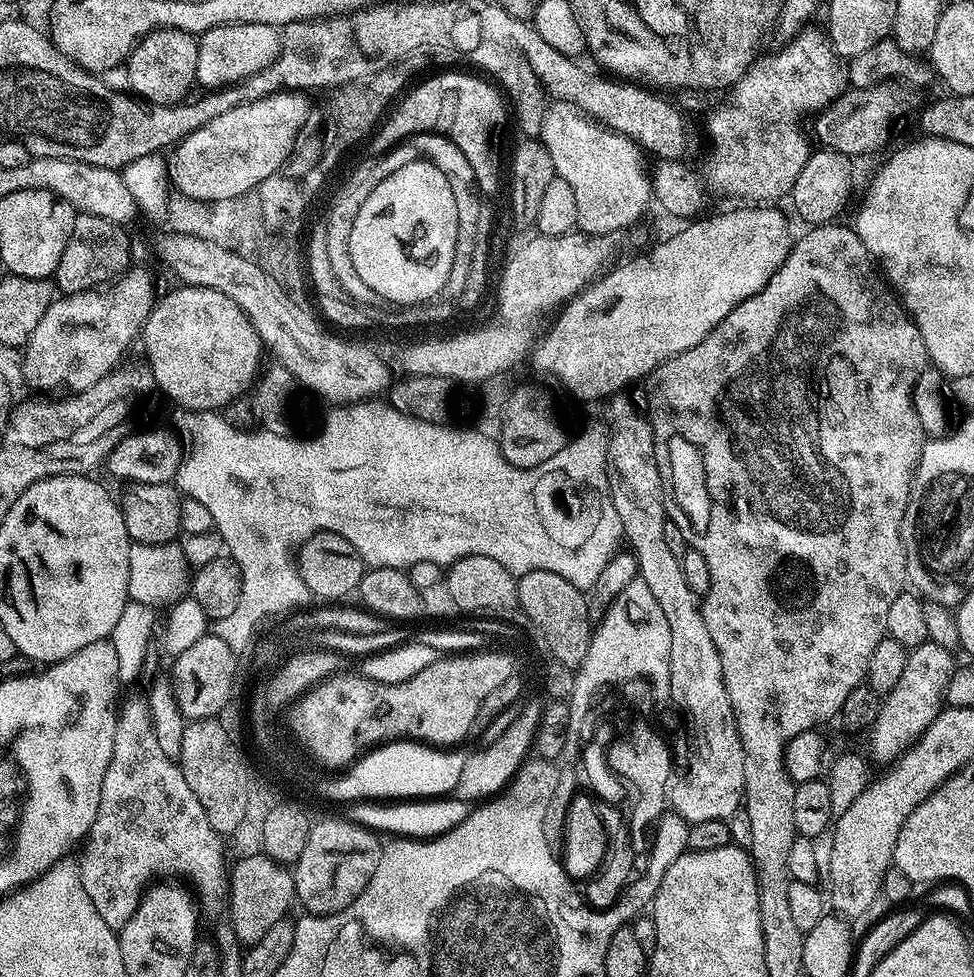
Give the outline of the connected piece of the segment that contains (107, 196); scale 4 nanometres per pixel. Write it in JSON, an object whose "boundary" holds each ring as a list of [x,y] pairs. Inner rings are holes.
{"boundary":[[[32,156],[26,166],[10,167],[10,172],[28,170],[28,182],[20,184],[18,190],[50,190],[59,200],[70,202],[77,213],[94,214],[98,218],[106,218],[121,226],[127,225],[127,220],[134,213],[134,203],[128,196],[121,173],[106,166],[90,166],[86,162],[78,162],[70,158],[46,158]]]}

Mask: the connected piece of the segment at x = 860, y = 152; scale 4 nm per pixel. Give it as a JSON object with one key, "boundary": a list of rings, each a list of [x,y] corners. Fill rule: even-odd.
{"boundary":[[[885,82],[882,84],[873,84],[870,88],[858,88],[851,94],[845,94],[824,109],[815,117],[816,136],[821,141],[823,147],[832,148],[835,152],[841,152],[853,158],[859,156],[872,156],[875,152],[880,152],[888,144],[888,139],[892,136],[892,127],[895,126],[896,120],[900,120],[908,112],[908,96],[903,92],[905,89],[896,82]]]}

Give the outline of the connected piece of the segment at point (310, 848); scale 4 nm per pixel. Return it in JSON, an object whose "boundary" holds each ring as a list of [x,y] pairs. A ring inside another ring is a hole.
{"boundary":[[[347,818],[324,820],[321,824],[313,823],[308,829],[306,846],[294,865],[296,900],[304,907],[303,911],[310,916],[337,916],[340,912],[345,912],[362,894],[362,890],[366,890],[374,874],[374,866],[378,866],[382,847],[382,840],[379,839],[381,837],[375,831],[354,824]]]}

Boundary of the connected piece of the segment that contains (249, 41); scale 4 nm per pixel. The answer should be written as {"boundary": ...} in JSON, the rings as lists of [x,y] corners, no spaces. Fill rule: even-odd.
{"boundary":[[[231,24],[230,26],[218,26],[214,30],[206,30],[198,38],[198,62],[197,85],[204,90],[227,88],[230,84],[238,84],[240,81],[258,74],[263,68],[268,68],[276,61],[276,55],[280,53],[280,32],[265,24]]]}

